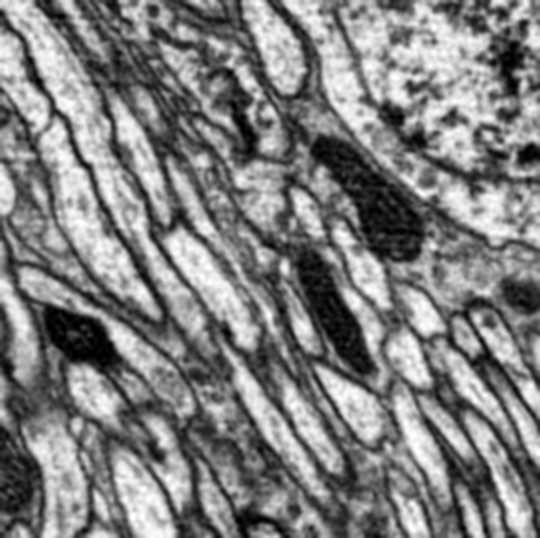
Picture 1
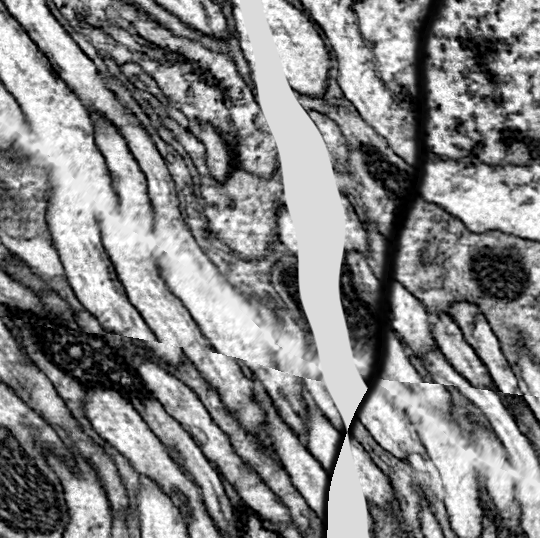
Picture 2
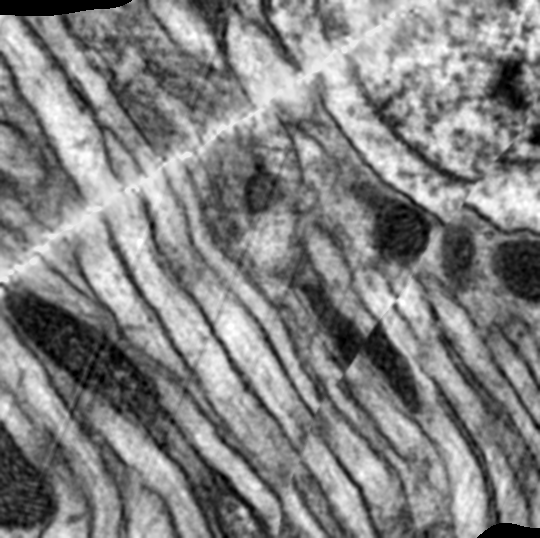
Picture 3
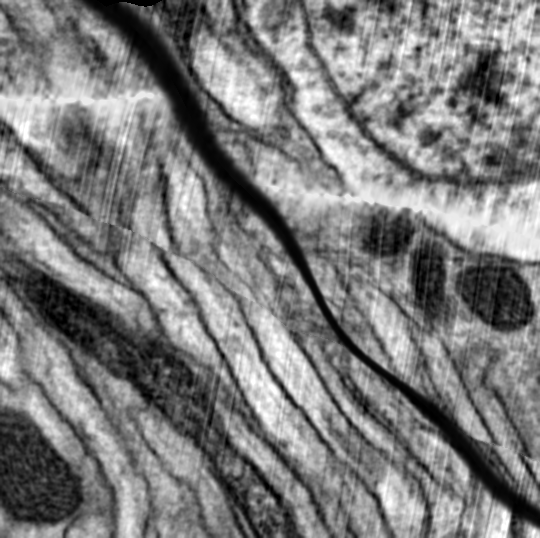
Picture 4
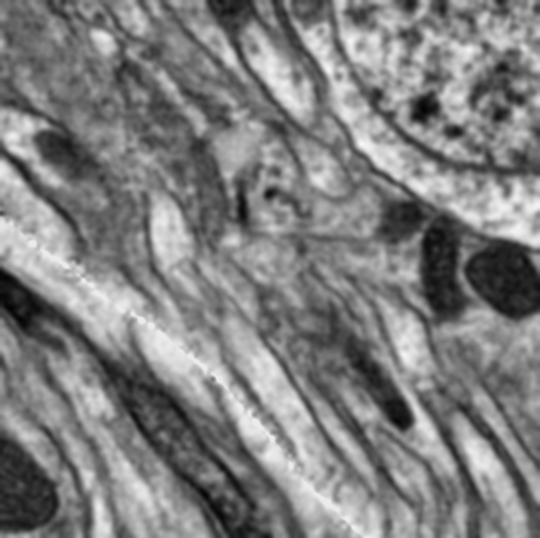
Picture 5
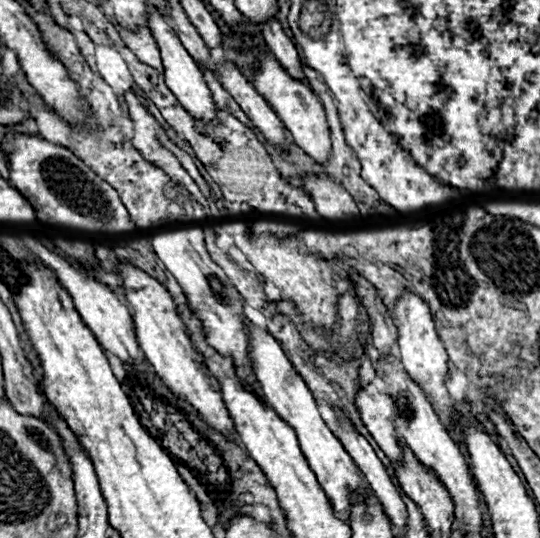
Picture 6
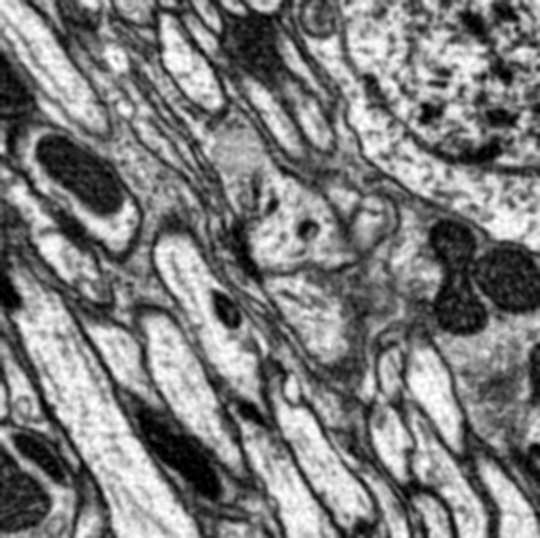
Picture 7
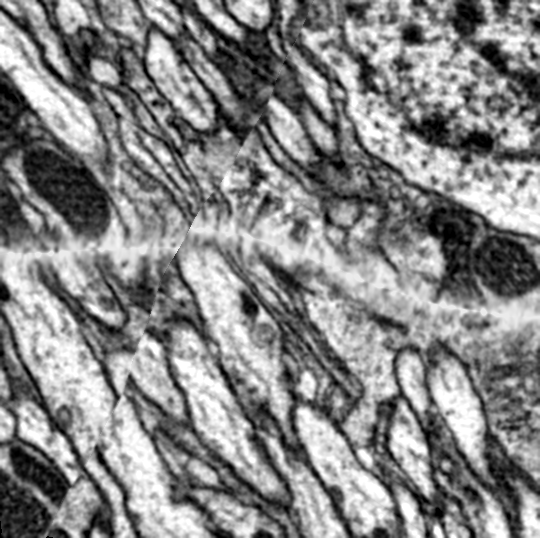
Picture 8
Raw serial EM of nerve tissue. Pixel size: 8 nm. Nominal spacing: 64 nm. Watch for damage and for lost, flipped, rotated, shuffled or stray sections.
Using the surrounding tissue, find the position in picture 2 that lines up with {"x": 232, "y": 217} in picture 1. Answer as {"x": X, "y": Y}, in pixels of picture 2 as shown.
{"x": 208, "y": 223}

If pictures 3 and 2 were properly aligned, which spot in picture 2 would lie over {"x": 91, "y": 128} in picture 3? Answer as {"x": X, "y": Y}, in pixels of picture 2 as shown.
{"x": 78, "y": 112}

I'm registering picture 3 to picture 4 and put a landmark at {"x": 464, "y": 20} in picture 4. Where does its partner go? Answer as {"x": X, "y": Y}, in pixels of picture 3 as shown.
{"x": 488, "y": 30}

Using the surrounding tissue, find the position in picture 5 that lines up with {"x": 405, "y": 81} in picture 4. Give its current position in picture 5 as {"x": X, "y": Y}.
{"x": 426, "y": 78}

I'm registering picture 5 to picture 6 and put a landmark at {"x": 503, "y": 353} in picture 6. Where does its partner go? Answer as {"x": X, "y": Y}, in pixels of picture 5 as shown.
{"x": 499, "y": 364}

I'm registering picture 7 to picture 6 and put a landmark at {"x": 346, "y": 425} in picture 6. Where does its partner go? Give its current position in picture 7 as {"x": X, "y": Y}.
{"x": 347, "y": 436}

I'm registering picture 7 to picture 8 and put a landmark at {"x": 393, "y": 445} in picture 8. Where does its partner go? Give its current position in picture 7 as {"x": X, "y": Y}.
{"x": 378, "y": 454}

